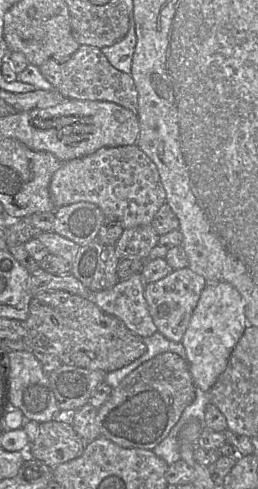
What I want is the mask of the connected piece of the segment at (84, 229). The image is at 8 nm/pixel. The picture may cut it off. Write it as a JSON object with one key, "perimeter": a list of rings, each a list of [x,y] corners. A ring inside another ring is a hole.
{"perimeter":[[[86,201],[57,208],[54,213],[54,232],[79,246],[97,239],[106,218],[97,205]]]}

